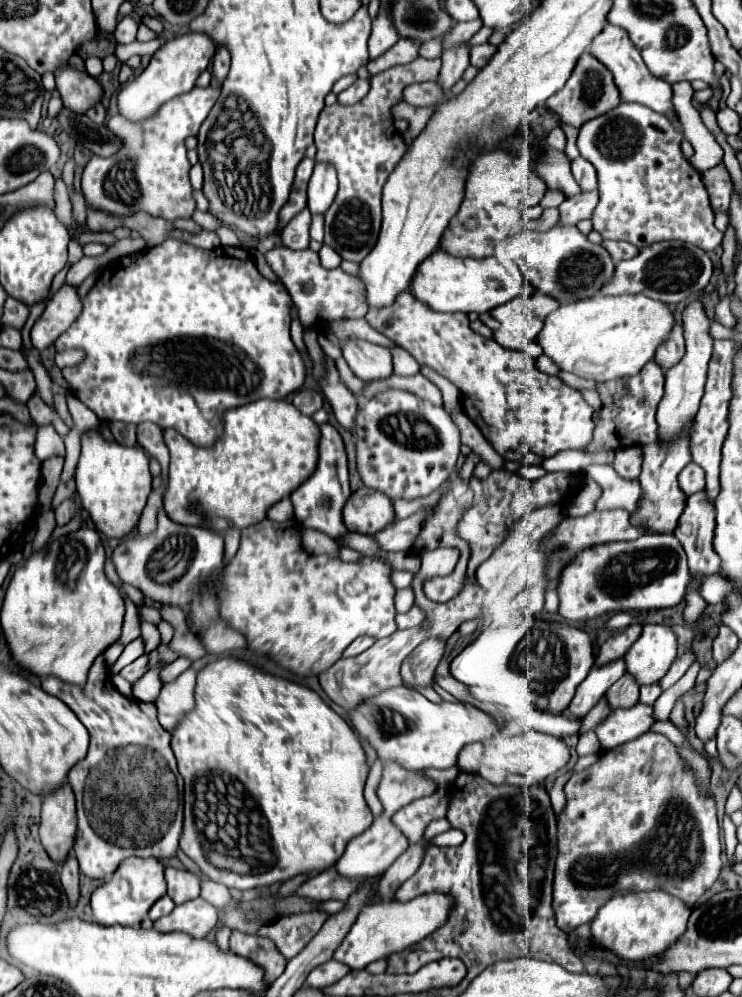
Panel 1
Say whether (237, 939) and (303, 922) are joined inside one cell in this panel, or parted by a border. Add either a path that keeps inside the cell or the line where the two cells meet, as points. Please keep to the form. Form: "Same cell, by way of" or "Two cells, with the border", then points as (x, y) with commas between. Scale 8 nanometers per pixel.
Two cells, with the border (256, 934), (260, 938), (270, 939), (275, 944), (277, 951), (279, 951), (279, 953), (283, 955), (283, 957), (288, 962)

